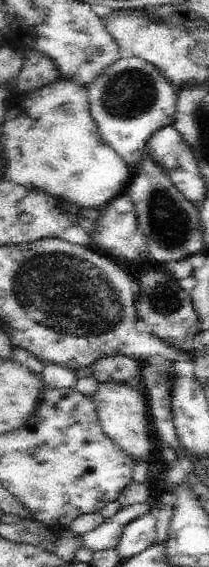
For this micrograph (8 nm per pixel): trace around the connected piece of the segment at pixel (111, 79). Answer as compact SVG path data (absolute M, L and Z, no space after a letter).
M124 55L91 86L91 112L99 123L105 142L115 147L135 173L154 134L176 123L180 91L167 80L159 66L134 55Z

